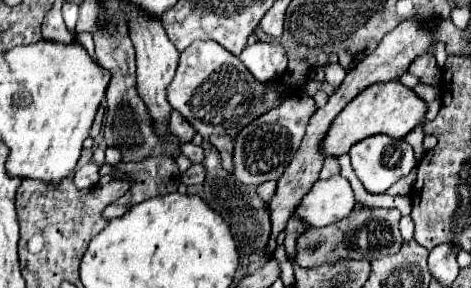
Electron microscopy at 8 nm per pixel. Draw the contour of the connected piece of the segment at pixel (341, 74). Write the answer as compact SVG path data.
M330 64L324 67L325 81L332 84L334 90L338 90L338 86L342 84L342 80L346 78L346 70L340 64Z

